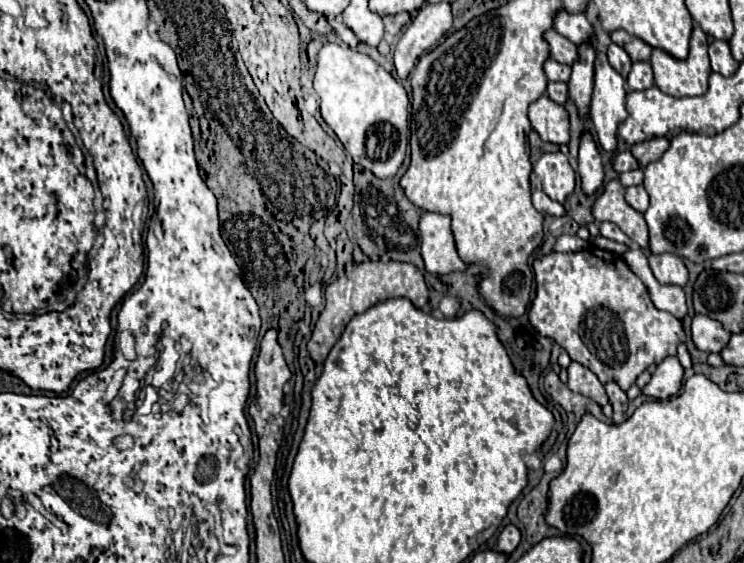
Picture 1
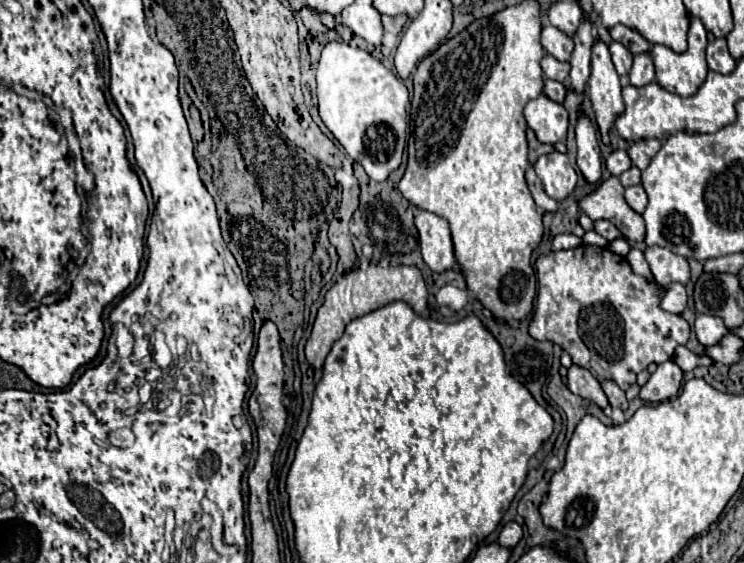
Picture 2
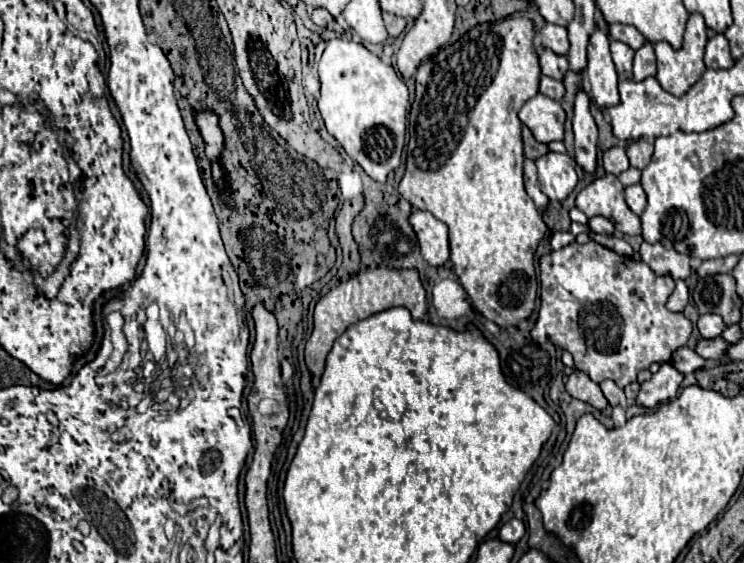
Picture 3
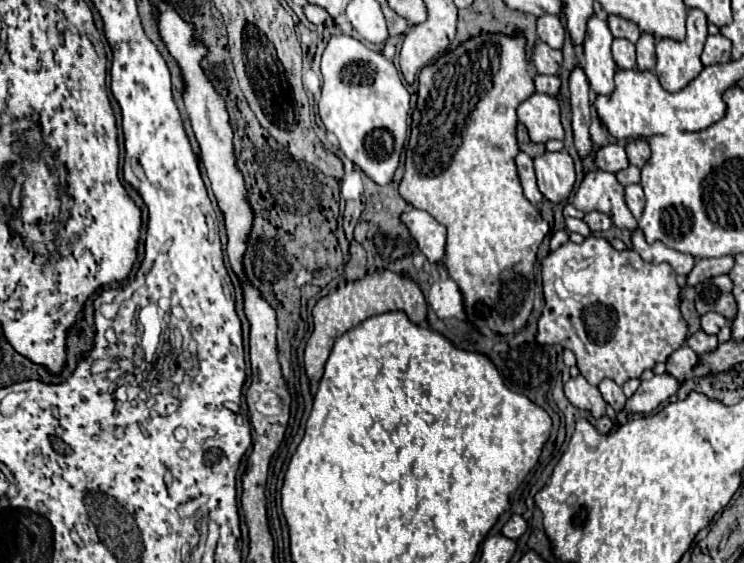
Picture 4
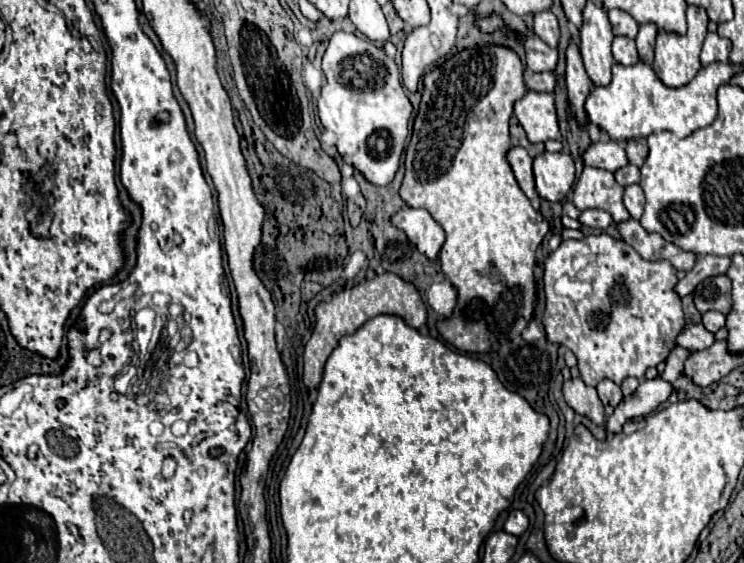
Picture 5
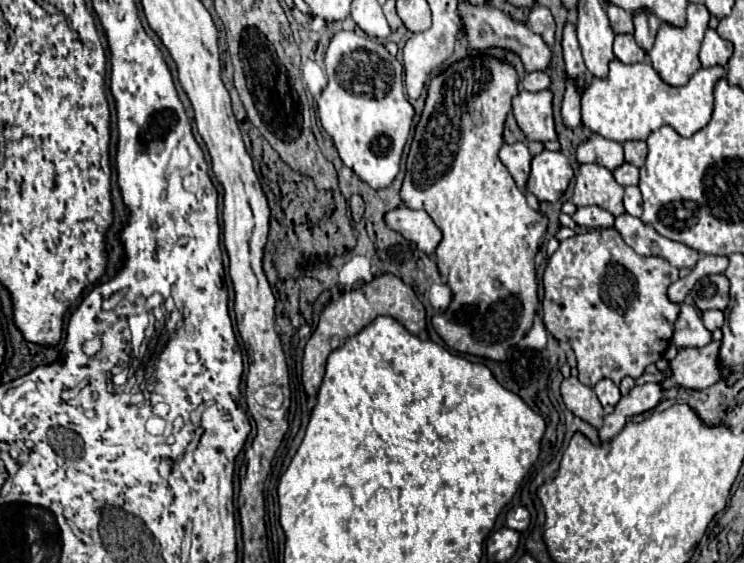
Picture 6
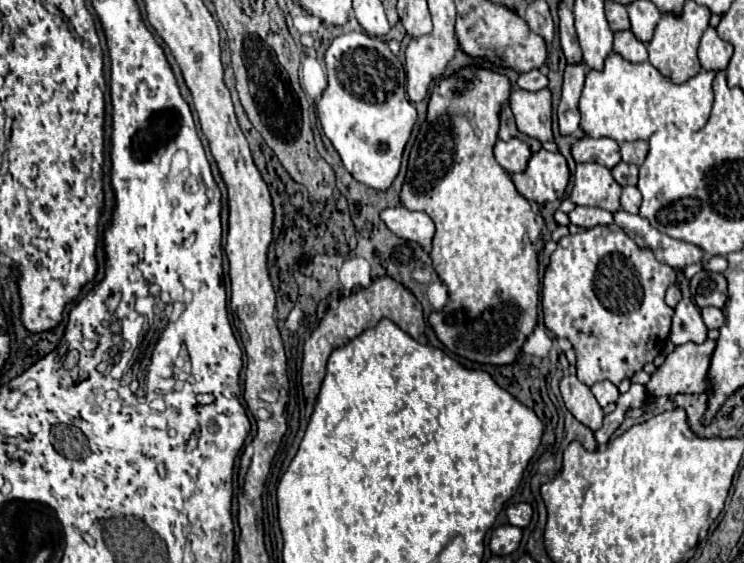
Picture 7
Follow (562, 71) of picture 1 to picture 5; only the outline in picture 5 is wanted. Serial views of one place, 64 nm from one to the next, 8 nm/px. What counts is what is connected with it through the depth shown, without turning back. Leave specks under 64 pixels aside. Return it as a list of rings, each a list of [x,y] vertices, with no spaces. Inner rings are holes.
[[[536,34],[524,38],[526,46],[526,62],[534,72],[554,72],[558,64],[558,50],[544,44]]]

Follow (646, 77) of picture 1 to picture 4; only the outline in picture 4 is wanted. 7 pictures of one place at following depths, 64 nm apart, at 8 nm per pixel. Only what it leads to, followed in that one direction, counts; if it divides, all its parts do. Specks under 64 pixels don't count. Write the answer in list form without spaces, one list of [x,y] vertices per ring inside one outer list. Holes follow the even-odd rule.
[[[642,34],[640,40],[636,42],[636,70],[646,72],[654,70],[656,66],[656,54],[654,54],[654,36]]]

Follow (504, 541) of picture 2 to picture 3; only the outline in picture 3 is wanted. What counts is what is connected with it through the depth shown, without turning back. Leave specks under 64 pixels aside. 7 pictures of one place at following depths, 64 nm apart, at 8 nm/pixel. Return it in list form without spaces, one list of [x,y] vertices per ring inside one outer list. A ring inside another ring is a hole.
[[[512,518],[510,522],[506,522],[506,524],[500,528],[500,536],[498,536],[498,538],[500,538],[502,542],[516,544],[522,536],[524,536],[524,524],[522,524],[522,520]]]

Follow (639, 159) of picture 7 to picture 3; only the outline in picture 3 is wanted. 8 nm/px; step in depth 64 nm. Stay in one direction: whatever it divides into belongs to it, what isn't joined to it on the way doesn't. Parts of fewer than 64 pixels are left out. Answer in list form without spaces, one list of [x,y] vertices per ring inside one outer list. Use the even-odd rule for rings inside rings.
[[[650,138],[634,140],[634,142],[626,148],[626,152],[628,152],[628,158],[630,158],[630,166],[642,170],[642,168],[650,162],[650,158],[652,158],[654,140],[650,140]]]

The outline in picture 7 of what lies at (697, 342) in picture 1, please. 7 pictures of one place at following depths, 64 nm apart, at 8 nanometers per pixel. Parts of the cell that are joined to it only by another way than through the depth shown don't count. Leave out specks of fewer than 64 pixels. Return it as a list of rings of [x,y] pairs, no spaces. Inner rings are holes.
[[[702,308],[702,318],[704,318],[704,324],[712,330],[712,328],[720,328],[724,324],[724,314],[722,310],[718,308]]]

